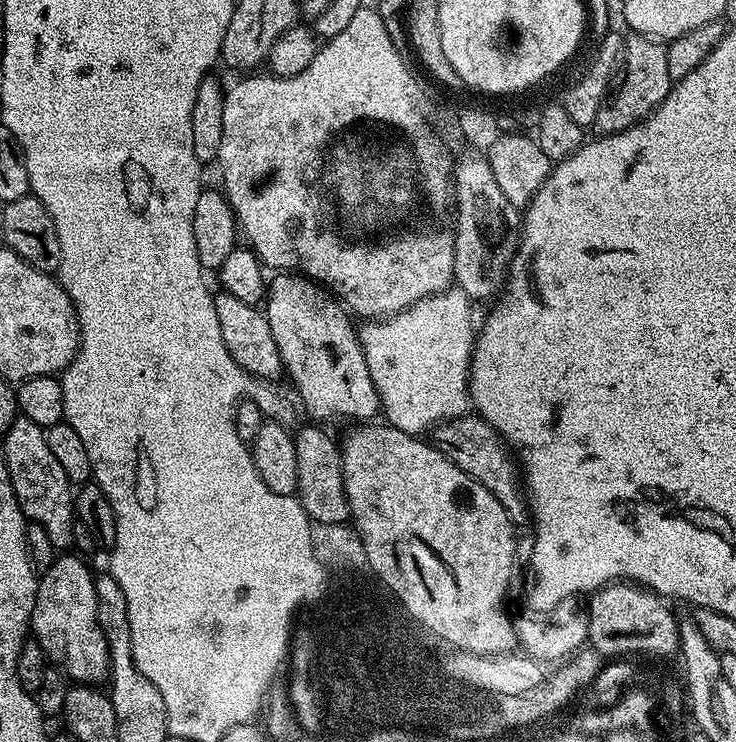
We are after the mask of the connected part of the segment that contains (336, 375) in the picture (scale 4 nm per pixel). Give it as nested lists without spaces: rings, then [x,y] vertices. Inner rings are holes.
[[[291,270],[273,275],[266,288],[266,315],[270,322],[270,334],[278,342],[278,354],[286,376],[292,379],[296,392],[300,395],[300,404],[308,411],[309,421],[352,420],[348,422],[368,422],[381,411],[378,390],[374,390],[374,378],[366,366],[366,354],[362,354],[357,325],[352,325],[353,317],[346,311],[345,305],[333,296],[327,288],[308,279],[303,274]]]

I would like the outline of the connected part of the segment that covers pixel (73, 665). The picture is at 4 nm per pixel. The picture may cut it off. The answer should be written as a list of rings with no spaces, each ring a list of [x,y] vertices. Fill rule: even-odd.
[[[76,554],[57,555],[56,561],[39,577],[30,632],[40,644],[45,656],[69,681],[96,686],[101,683],[99,680],[102,682],[108,680],[108,647],[106,635],[103,634],[102,626],[98,622],[94,572],[91,572],[79,559],[83,560]]]

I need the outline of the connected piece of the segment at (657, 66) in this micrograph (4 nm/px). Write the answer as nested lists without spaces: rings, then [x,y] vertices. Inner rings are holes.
[[[639,34],[629,35],[629,40],[625,39],[622,44],[622,59],[618,64],[618,71],[604,96],[602,106],[598,114],[594,114],[594,122],[590,125],[591,131],[597,137],[609,136],[624,132],[630,126],[634,126],[639,120],[645,120],[651,112],[654,112],[666,98],[666,94],[672,88],[674,81],[670,78],[670,70],[666,63],[666,47],[661,41]]]

